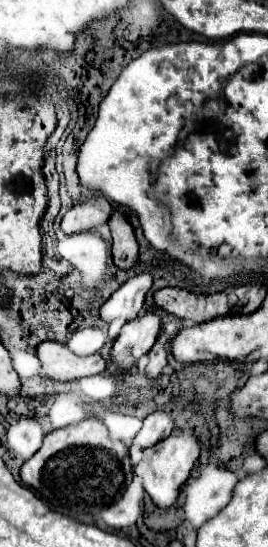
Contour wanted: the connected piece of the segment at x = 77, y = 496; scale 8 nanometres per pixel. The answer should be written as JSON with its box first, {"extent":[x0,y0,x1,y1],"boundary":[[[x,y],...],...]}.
{"extent":[20,416,132,514],"boundary":[[[90,416],[78,424],[70,424],[50,432],[44,438],[42,448],[24,462],[20,470],[22,482],[32,486],[52,508],[58,510],[58,500],[64,506],[88,508],[90,514],[114,504],[122,498],[122,492],[132,482],[132,466],[128,458],[128,446],[110,438],[102,420]]]}

